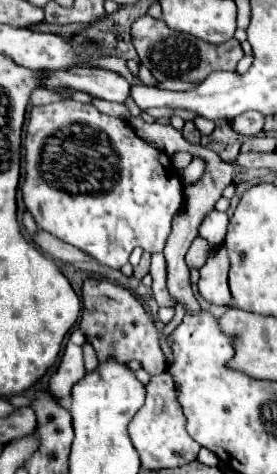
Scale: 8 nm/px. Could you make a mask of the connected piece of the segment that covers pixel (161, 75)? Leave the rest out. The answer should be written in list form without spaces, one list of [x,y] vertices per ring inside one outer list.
[[[151,16],[137,18],[137,22],[133,22],[131,26],[131,36],[133,36],[133,46],[137,50],[139,62],[143,62],[159,82],[169,78],[179,78],[185,82],[203,82],[211,72],[217,70],[233,72],[237,62],[243,58],[243,48],[235,38],[231,38],[225,44],[213,46],[199,38],[173,32],[163,20],[155,20]]]

